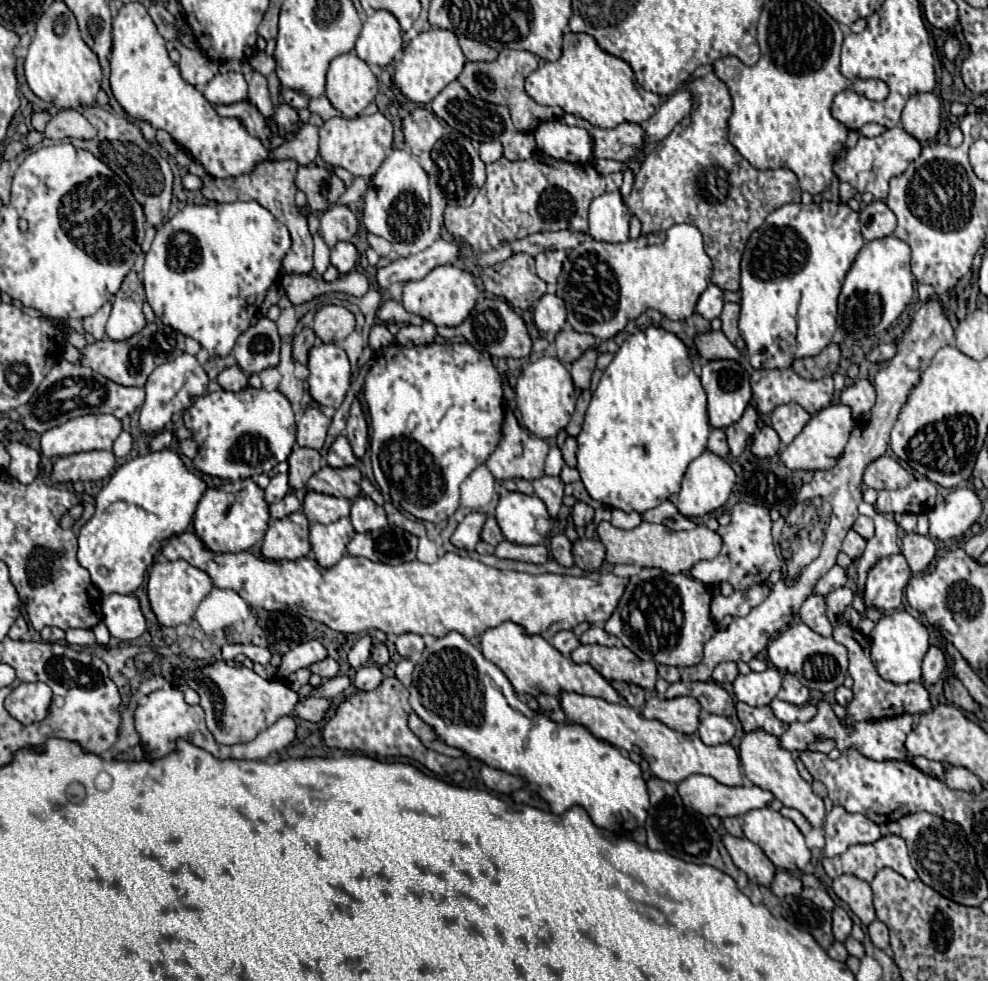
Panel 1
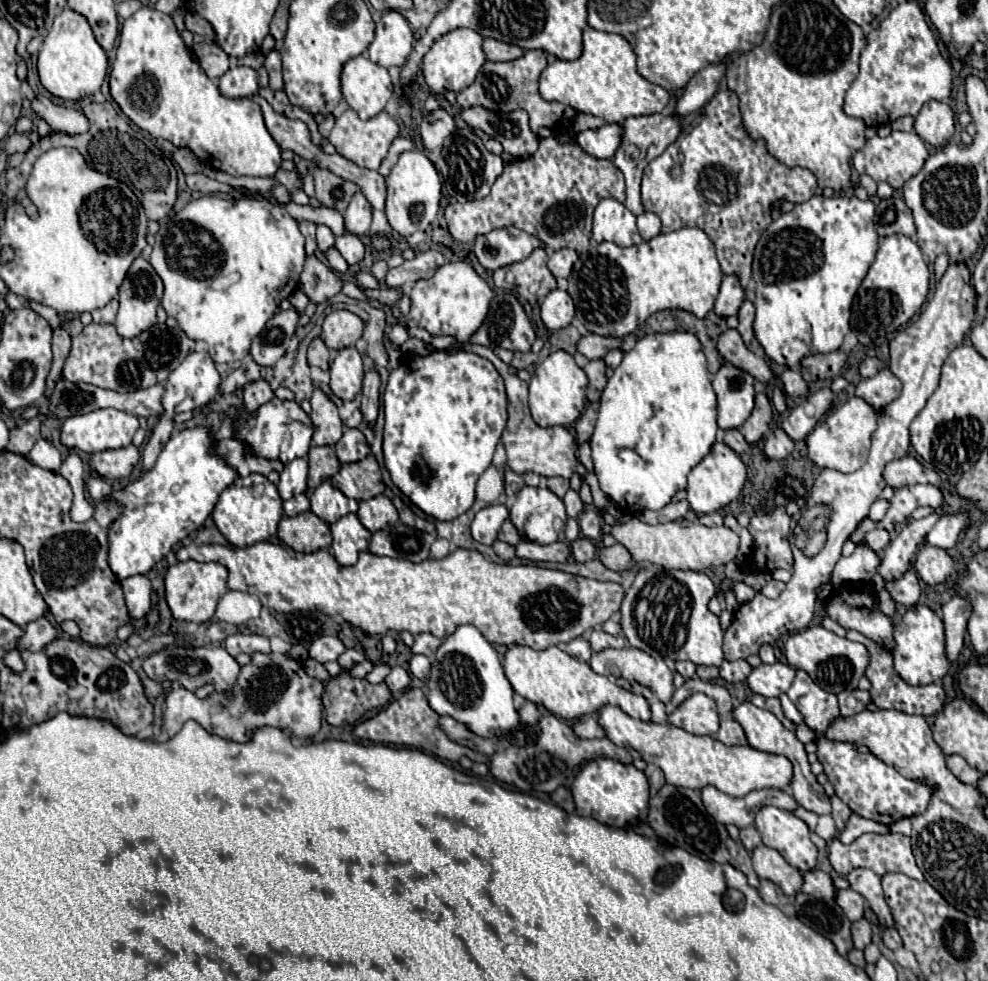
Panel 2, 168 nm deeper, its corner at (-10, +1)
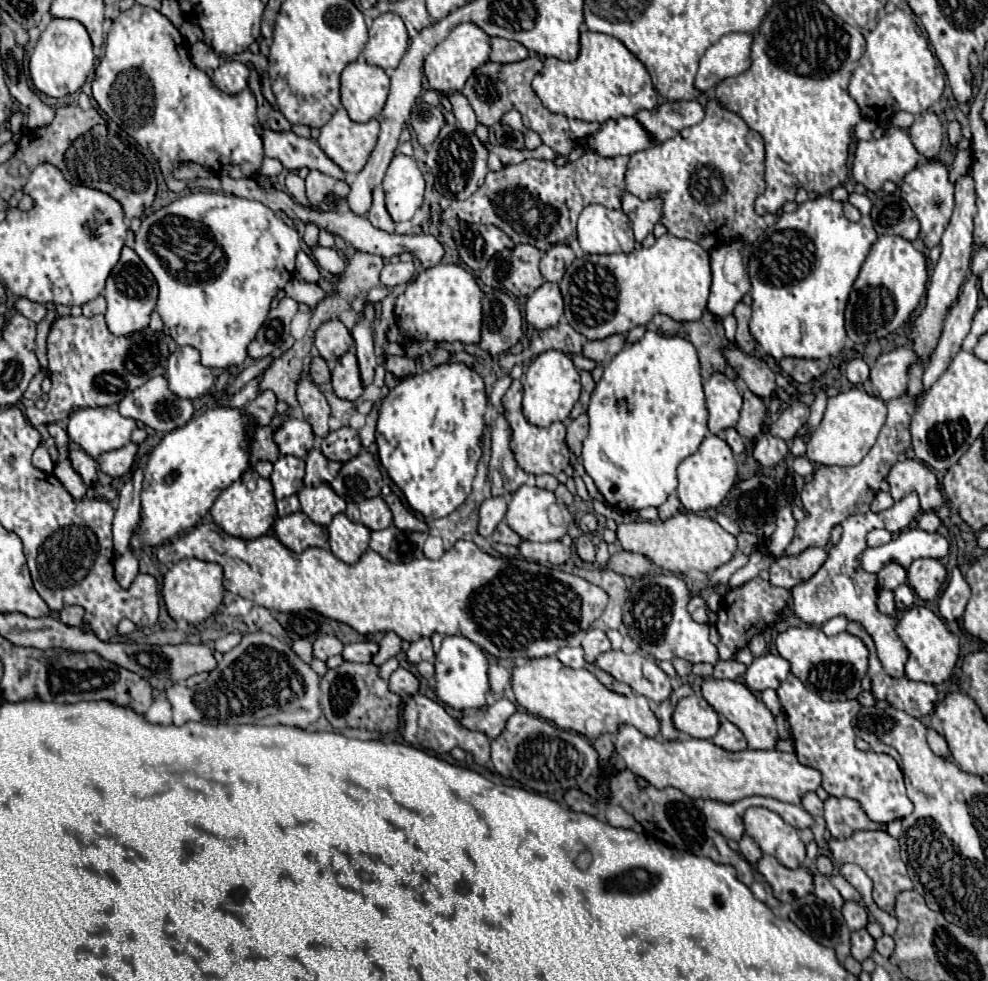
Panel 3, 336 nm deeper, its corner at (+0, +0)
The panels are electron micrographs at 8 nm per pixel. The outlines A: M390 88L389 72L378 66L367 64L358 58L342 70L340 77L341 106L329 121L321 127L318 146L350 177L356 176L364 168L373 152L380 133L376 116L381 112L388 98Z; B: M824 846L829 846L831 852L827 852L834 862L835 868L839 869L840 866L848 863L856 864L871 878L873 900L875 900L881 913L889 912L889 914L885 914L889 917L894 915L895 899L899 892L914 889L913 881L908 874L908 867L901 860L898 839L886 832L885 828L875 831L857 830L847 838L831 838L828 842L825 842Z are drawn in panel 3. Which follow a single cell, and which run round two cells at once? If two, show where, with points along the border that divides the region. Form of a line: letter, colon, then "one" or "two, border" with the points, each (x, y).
A: two, border (341, 106), (353, 121), (363, 122), (372, 117), (375, 118)
B: one

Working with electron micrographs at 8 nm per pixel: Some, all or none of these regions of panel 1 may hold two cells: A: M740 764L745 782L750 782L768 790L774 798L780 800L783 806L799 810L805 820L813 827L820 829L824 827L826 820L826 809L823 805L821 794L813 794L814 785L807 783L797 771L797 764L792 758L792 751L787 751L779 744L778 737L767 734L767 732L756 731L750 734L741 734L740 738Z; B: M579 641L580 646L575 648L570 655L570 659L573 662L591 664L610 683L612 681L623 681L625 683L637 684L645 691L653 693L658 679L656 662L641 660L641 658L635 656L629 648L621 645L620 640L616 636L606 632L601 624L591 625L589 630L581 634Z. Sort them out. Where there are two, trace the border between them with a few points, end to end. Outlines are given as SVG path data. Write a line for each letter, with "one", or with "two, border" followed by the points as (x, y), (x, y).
A: one
B: two, border (580, 645), (601, 645), (621, 645)

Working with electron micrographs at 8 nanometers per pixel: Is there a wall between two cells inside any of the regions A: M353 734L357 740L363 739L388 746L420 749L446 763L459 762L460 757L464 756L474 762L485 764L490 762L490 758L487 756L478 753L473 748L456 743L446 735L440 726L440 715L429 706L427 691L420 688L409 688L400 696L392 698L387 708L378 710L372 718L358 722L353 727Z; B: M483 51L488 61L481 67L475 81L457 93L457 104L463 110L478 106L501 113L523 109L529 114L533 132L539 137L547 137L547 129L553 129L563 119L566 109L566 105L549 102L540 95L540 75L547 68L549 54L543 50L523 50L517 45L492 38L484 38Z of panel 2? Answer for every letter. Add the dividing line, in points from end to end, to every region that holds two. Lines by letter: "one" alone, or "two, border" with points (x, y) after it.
A: one
B: two, border (525, 50), (523, 54), (513, 60), (488, 61)

